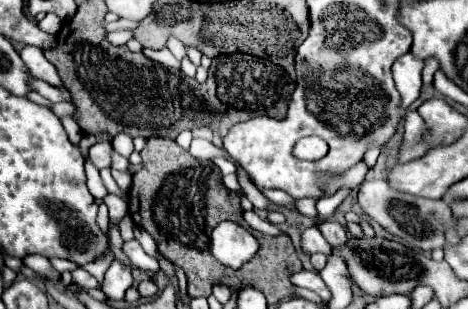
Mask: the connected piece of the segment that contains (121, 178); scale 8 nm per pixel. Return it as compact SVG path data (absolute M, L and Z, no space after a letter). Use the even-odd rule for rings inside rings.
M118 170L111 171L113 178L122 191L128 191L132 185L132 174Z

